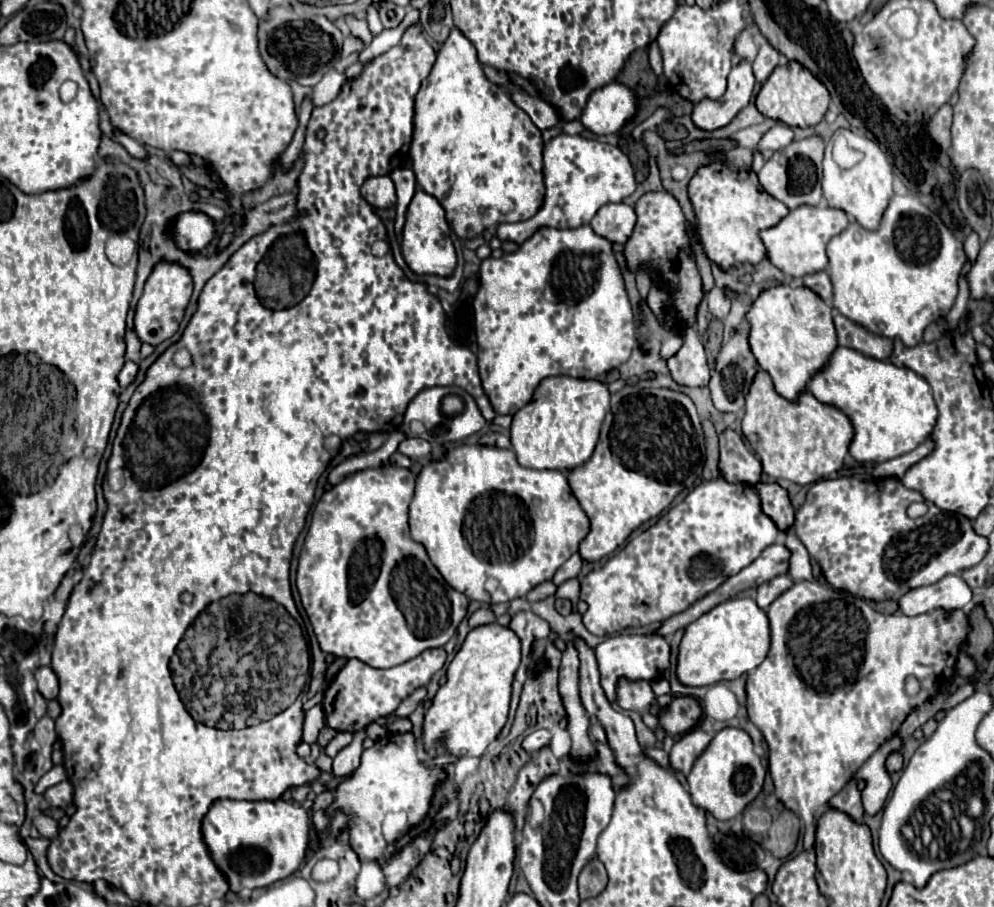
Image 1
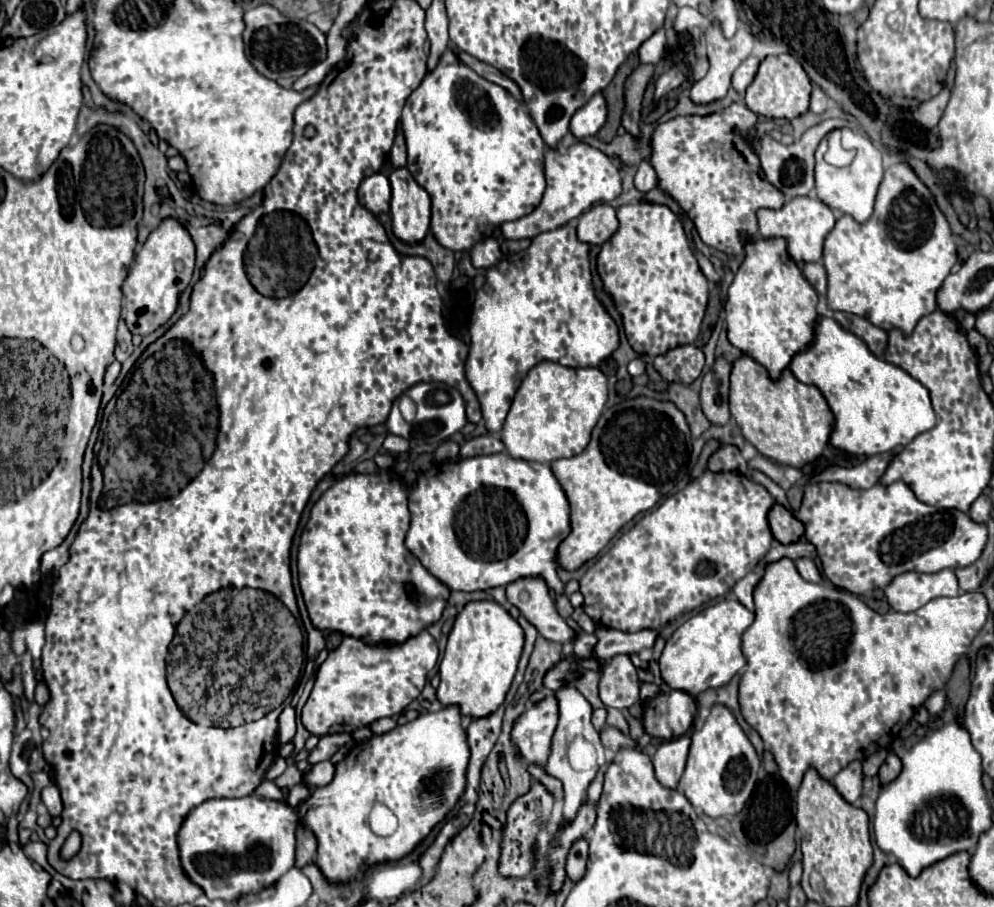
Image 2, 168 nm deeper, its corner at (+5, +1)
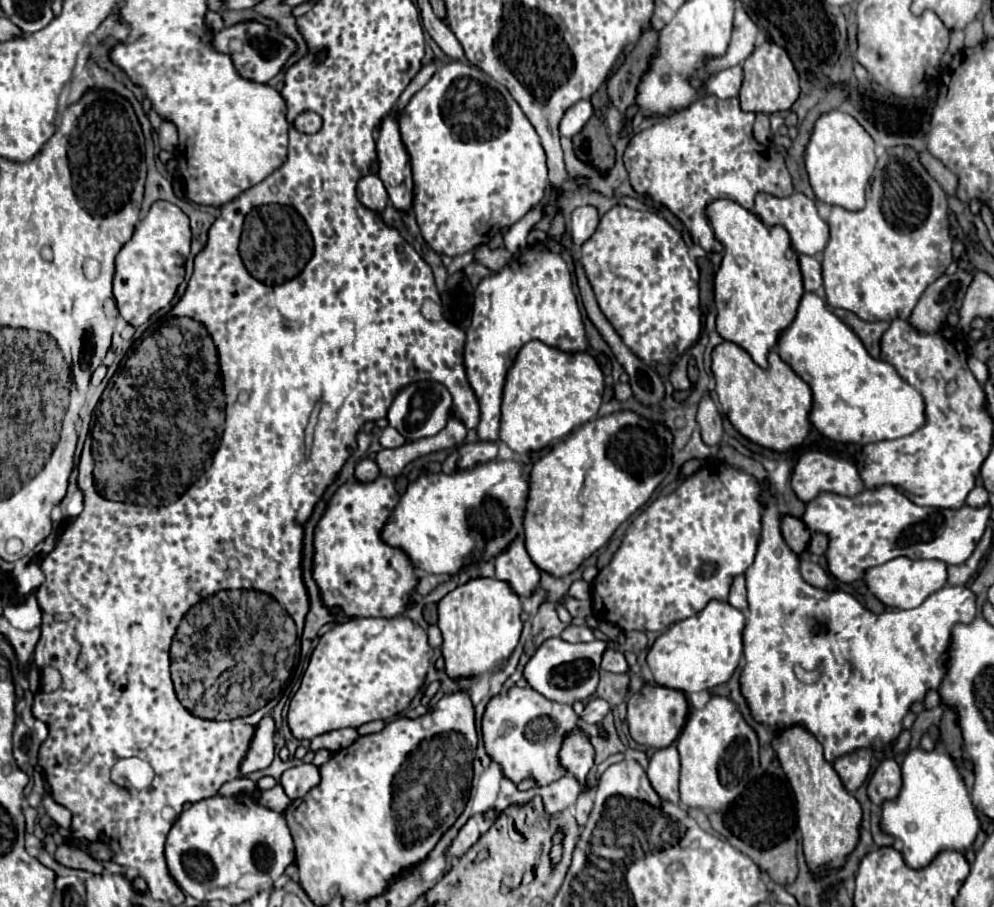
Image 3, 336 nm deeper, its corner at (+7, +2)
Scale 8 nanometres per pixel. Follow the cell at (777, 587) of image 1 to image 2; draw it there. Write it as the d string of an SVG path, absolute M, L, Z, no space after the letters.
M750 571L748 575L744 575L744 579L740 579L740 583L736 583L736 587L732 589L736 599L748 609L748 611L754 611L754 601L752 601L752 593L754 593L754 587L756 583L760 581L760 575Z

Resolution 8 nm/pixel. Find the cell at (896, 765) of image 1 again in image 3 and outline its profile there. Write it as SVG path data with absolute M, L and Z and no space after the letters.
M886 758L880 762L880 766L874 770L868 782L868 796L874 804L880 806L884 800L896 798L900 786L902 786L900 766L894 758Z

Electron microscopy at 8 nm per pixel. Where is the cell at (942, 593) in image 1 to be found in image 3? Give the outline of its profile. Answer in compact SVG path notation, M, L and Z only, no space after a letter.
M894 558L894 562L886 562L882 566L874 566L874 570L866 572L866 584L870 592L890 608L916 608L930 594L944 588L948 582L946 564L934 560L908 560Z

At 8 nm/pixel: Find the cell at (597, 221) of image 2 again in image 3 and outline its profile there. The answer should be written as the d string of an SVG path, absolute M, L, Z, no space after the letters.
M582 206L576 208L570 216L570 234L572 234L572 242L576 246L582 246L598 228L600 224L600 214L594 206Z

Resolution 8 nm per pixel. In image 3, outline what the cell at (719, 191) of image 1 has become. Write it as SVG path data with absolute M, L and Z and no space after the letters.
M706 96L638 132L624 152L632 188L638 194L650 194L654 202L674 212L692 234L694 244L706 252L724 250L706 218L706 204L728 198L742 208L752 208L754 196L760 192L774 198L784 198L794 192L784 156L774 150L774 144L764 146L754 140L754 118L754 112L740 108L738 98L722 100L718 96Z

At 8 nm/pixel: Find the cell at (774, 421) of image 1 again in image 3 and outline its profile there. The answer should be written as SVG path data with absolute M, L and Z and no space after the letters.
M722 342L712 352L712 372L722 410L742 436L776 452L794 450L806 440L812 428L812 390L782 362L776 350L768 354L768 368L760 368L738 344Z

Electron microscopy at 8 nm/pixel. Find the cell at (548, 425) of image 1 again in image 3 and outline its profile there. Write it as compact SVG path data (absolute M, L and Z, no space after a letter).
M528 342L506 376L500 440L516 454L532 454L592 420L602 404L604 374L596 360L582 354L566 354L542 342Z

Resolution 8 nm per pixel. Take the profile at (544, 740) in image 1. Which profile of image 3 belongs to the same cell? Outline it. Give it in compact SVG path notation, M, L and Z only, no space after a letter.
M514 686L508 690L508 694L490 700L482 720L484 746L492 760L502 766L506 778L516 784L524 778L534 778L538 786L544 786L564 776L562 770L558 770L558 746L562 744L562 734L572 730L576 722L578 716L574 714L572 706L552 702L530 686Z

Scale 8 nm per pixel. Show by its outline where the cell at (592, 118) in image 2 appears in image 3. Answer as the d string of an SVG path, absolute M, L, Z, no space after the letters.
M582 100L582 102L576 102L570 110L566 110L562 122L560 122L560 134L562 136L576 136L584 124L592 118L594 114L594 108L590 104L590 100Z

